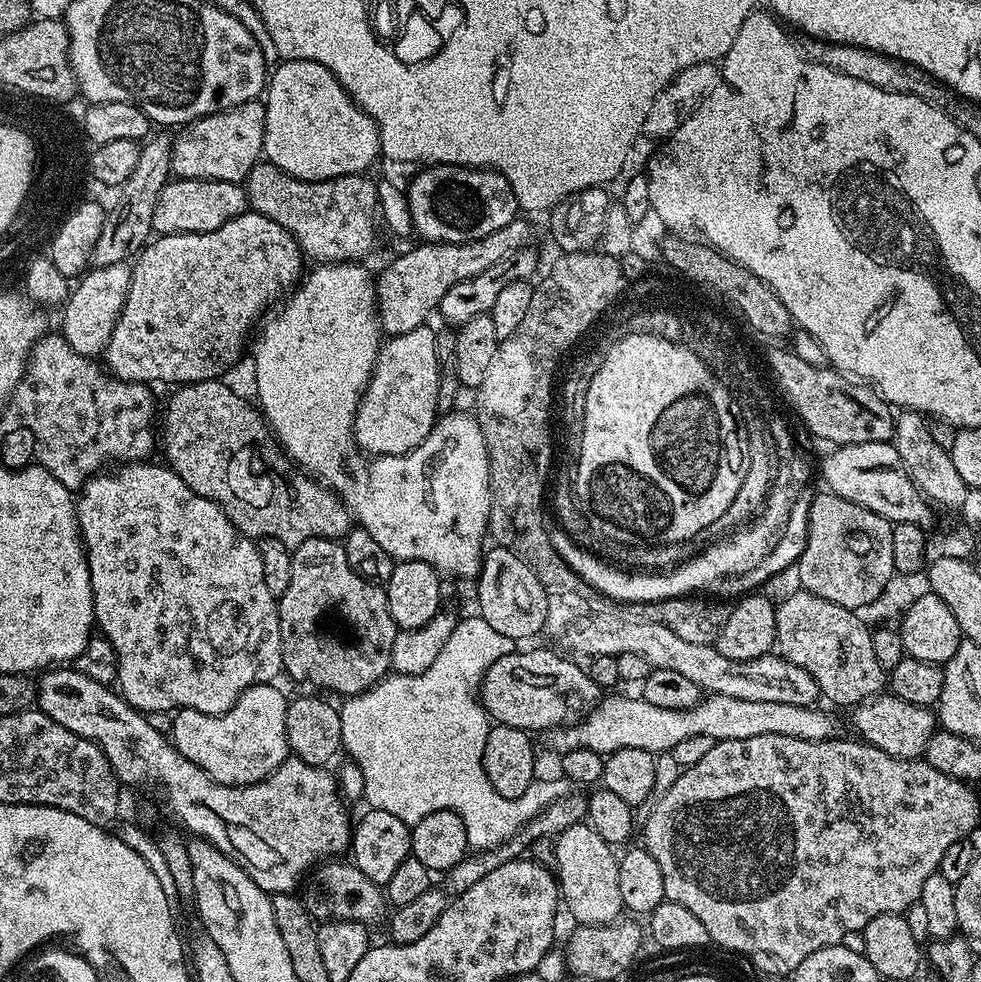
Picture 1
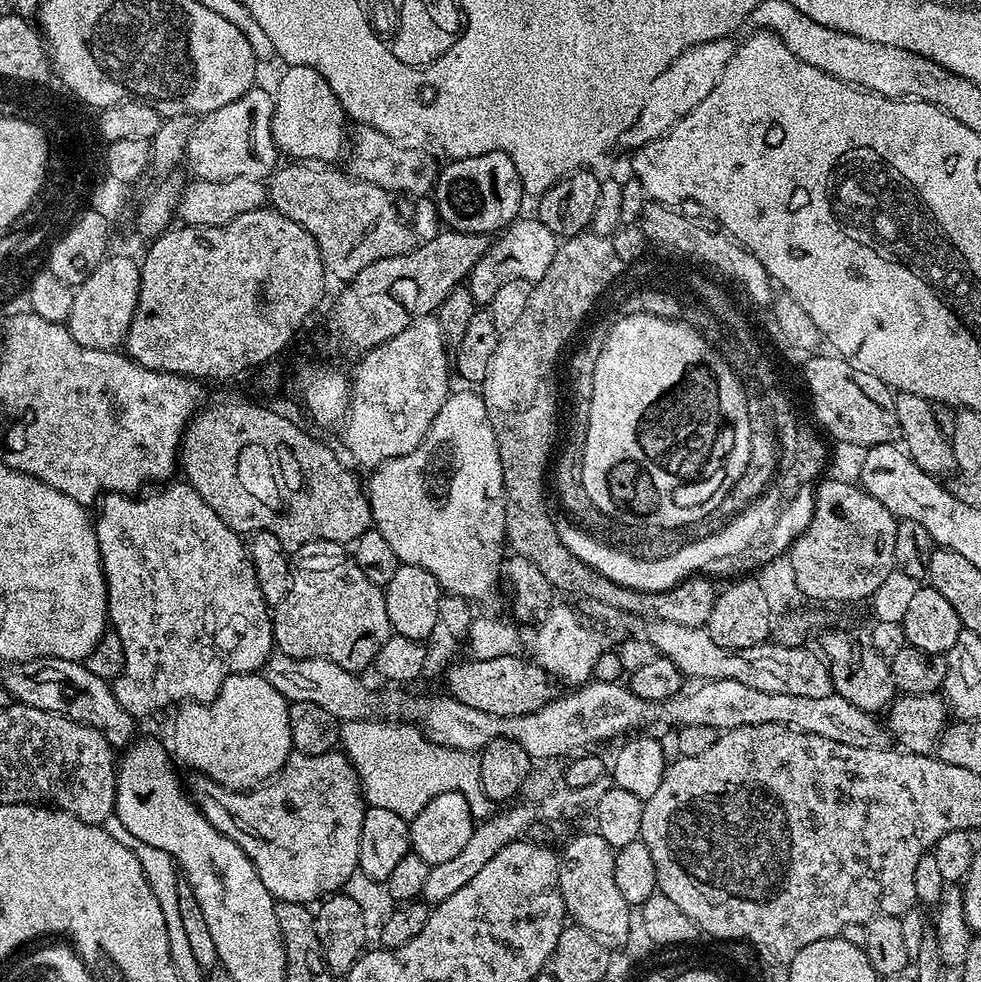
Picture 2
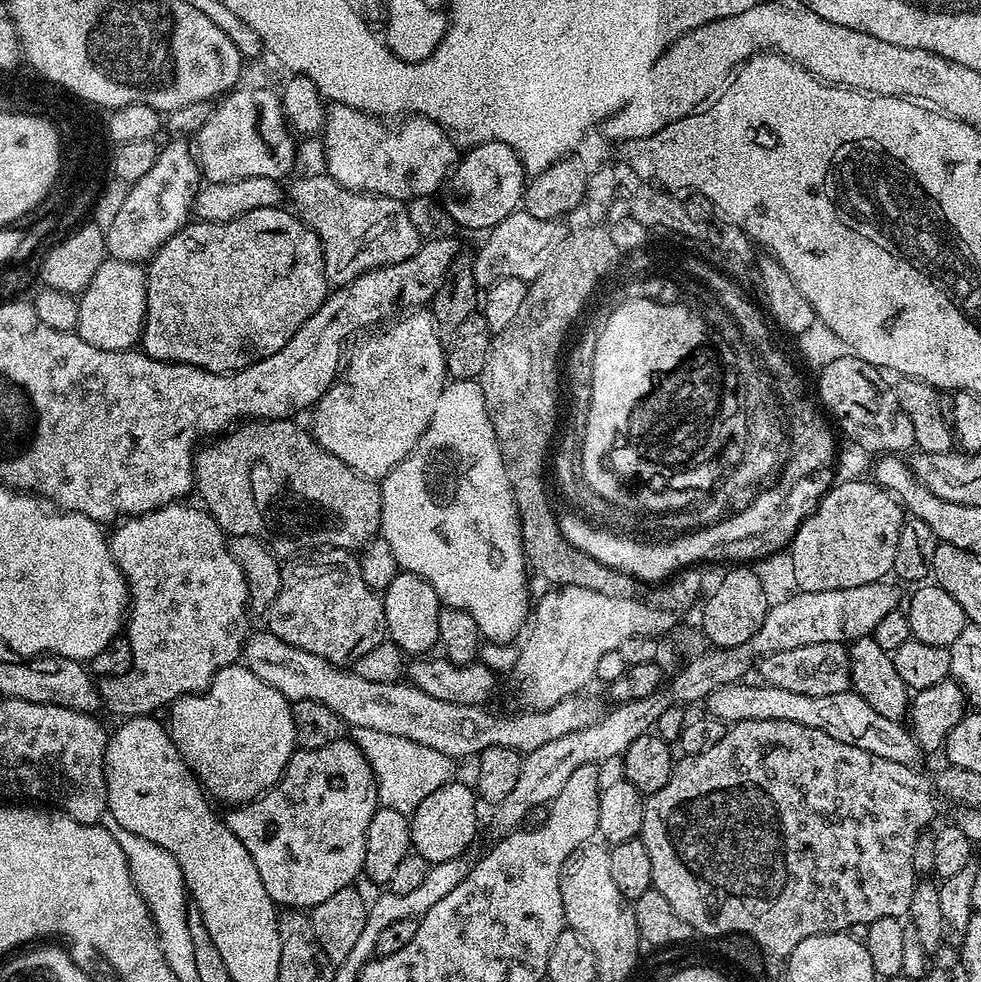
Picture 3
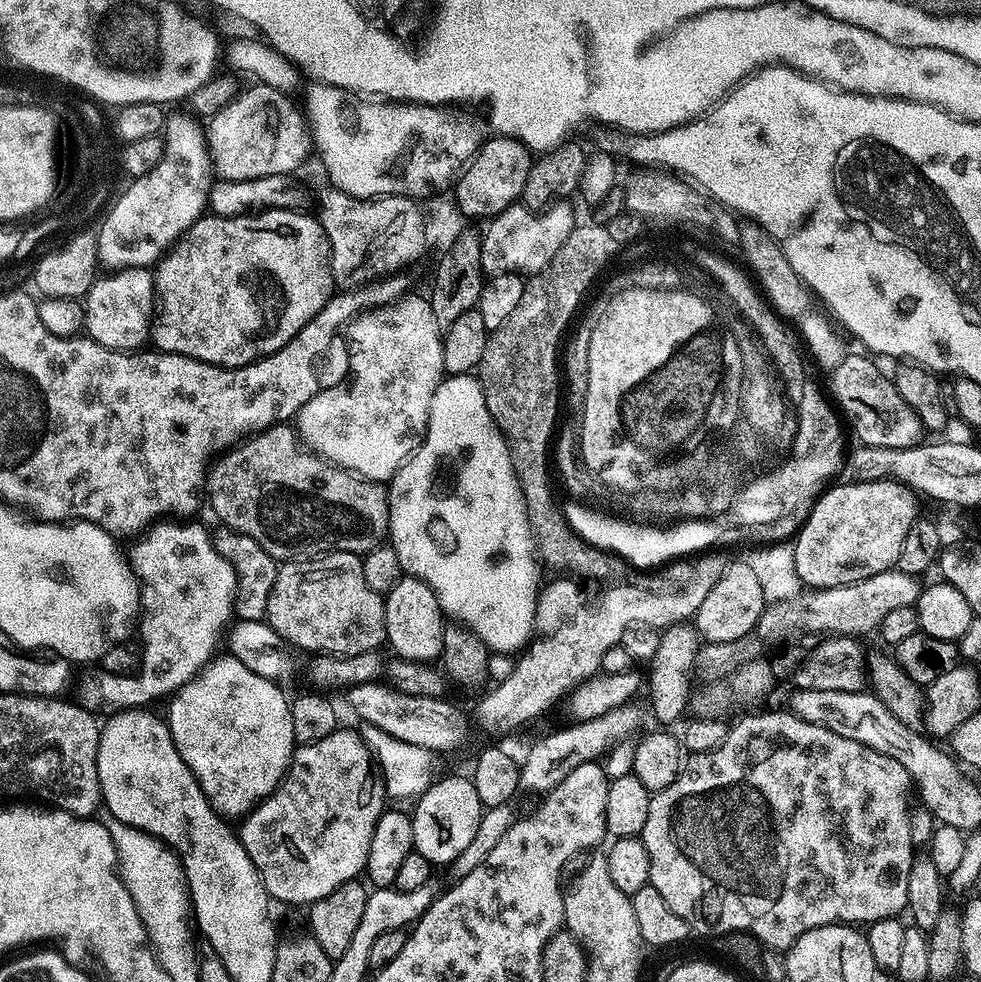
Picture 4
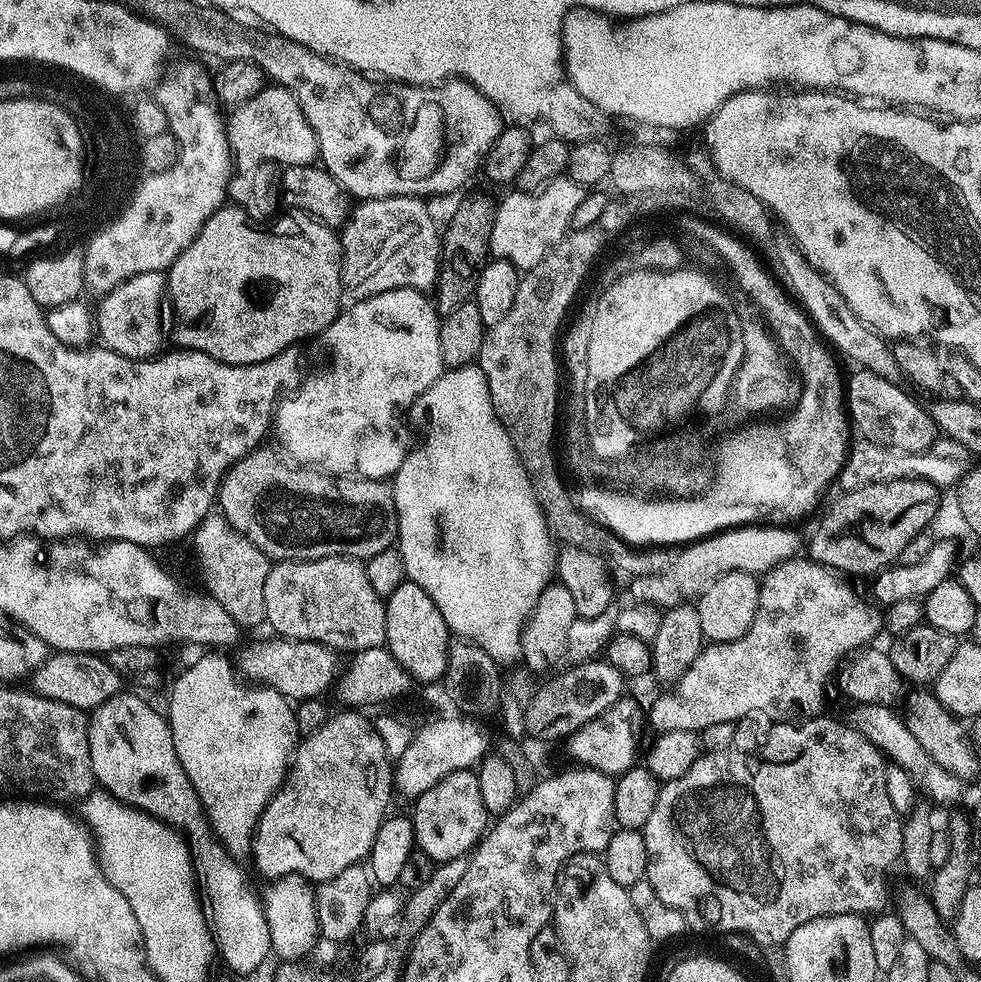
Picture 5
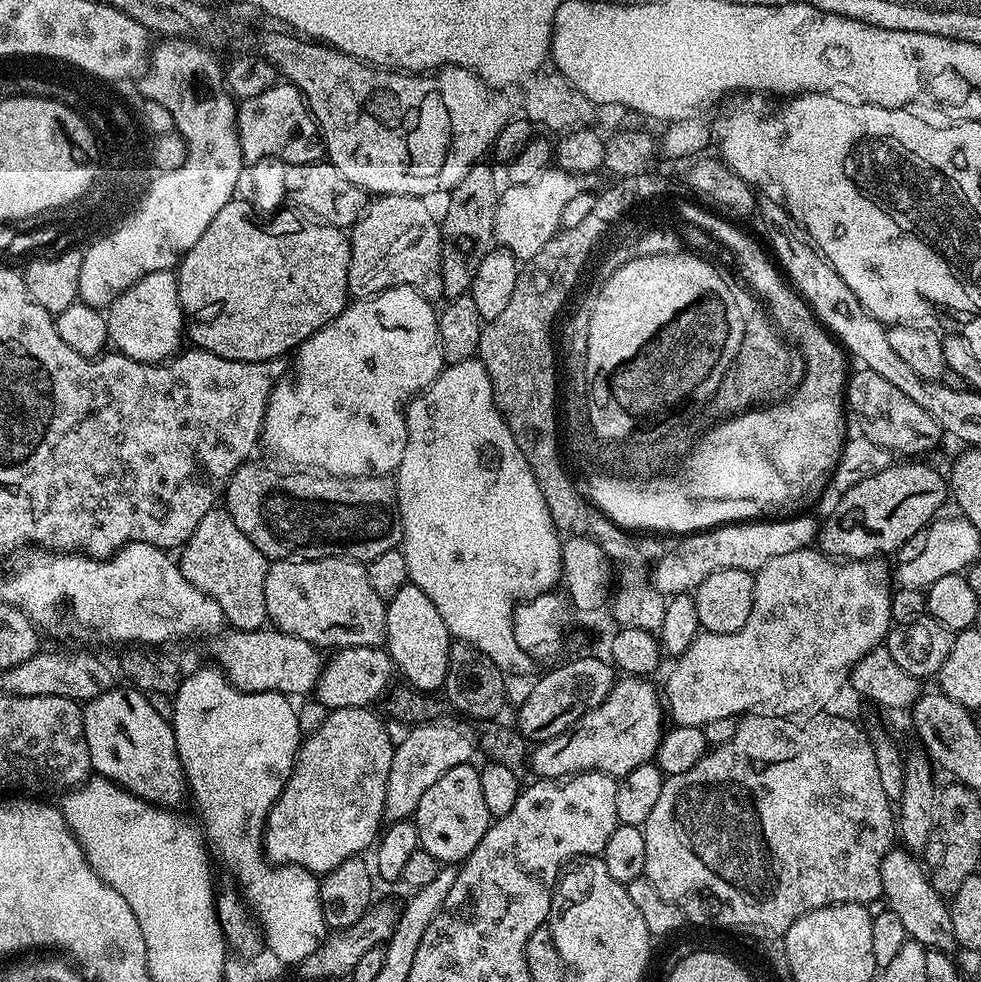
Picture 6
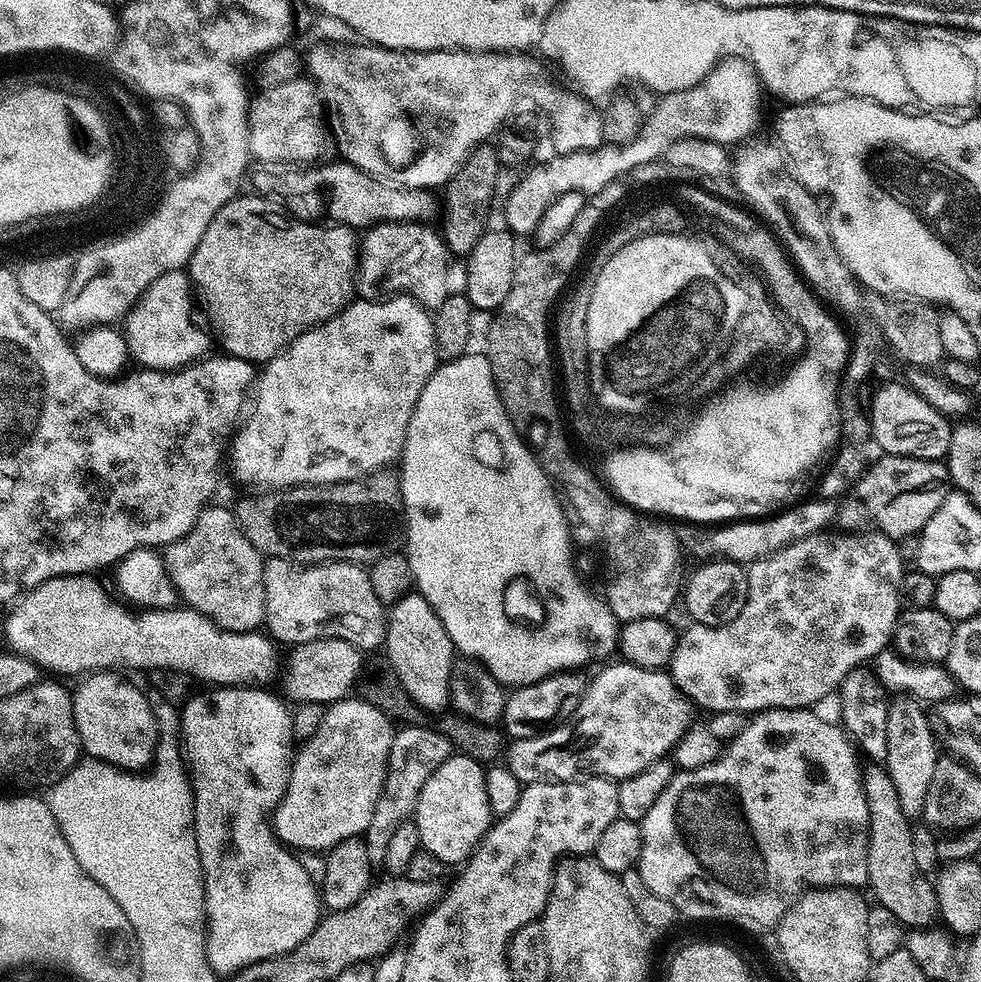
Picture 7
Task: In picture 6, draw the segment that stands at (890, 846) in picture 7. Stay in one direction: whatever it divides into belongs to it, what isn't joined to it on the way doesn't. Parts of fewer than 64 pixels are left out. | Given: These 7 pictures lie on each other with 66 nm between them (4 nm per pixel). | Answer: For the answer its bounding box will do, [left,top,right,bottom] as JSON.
[880,846,958,953]

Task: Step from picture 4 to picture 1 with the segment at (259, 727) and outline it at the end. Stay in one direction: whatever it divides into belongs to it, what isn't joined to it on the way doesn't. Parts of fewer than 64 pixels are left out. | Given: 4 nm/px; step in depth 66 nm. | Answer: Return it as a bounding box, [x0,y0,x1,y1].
[171,683,290,788]

